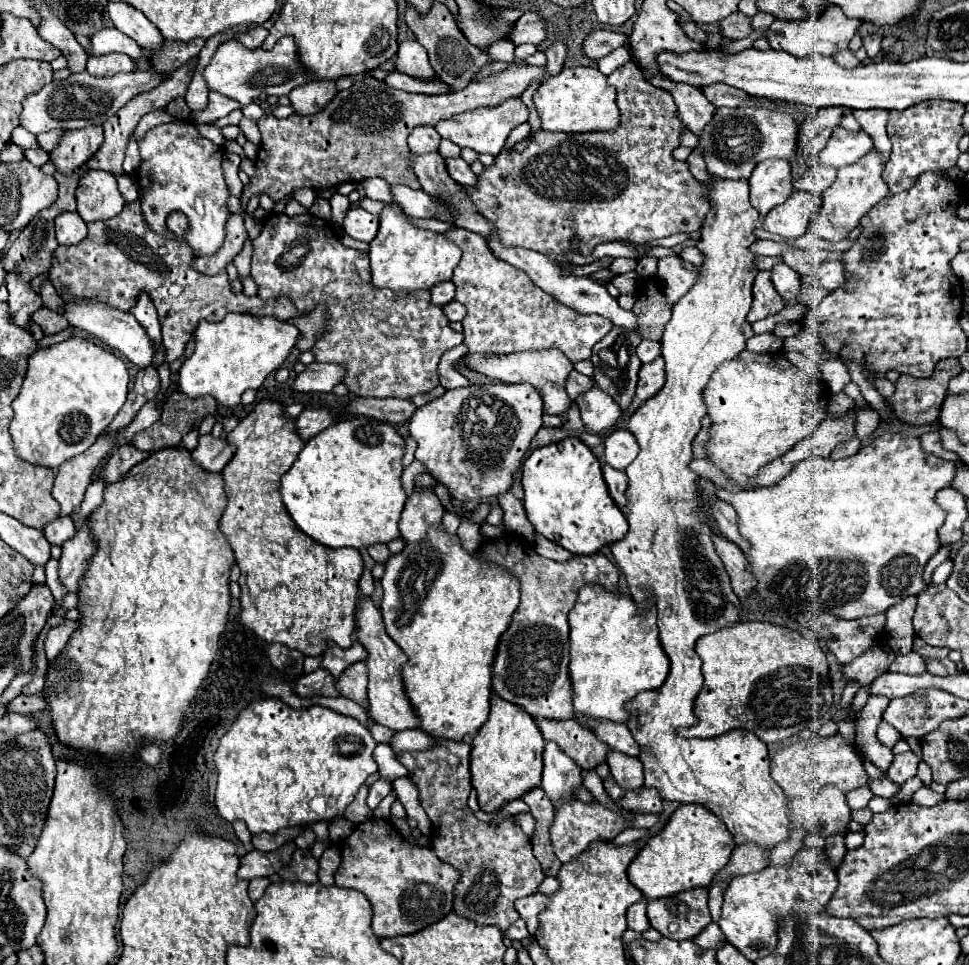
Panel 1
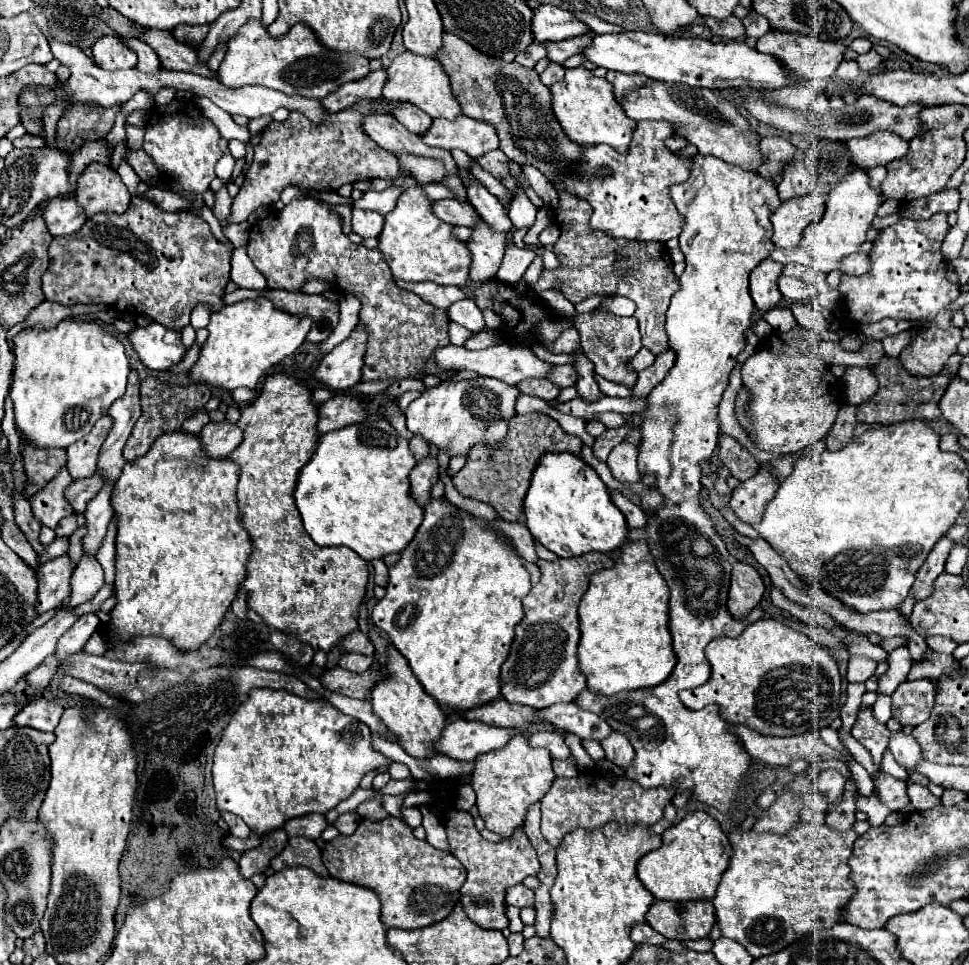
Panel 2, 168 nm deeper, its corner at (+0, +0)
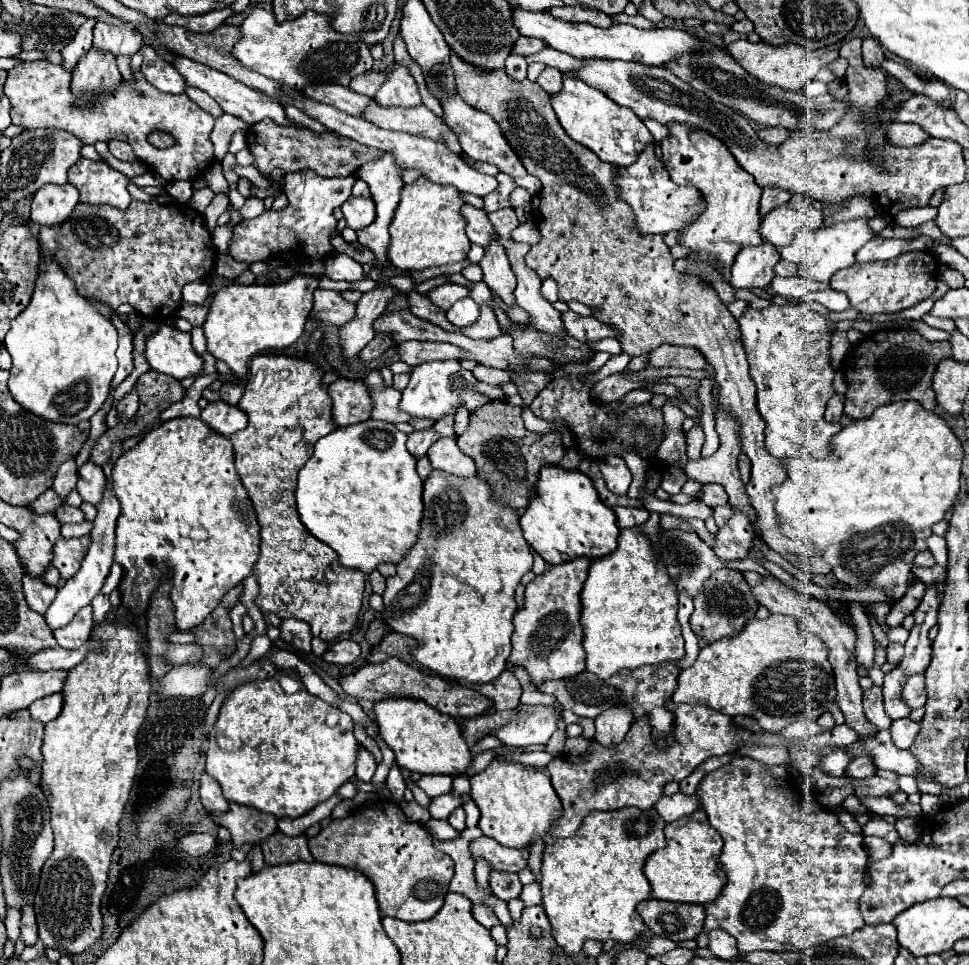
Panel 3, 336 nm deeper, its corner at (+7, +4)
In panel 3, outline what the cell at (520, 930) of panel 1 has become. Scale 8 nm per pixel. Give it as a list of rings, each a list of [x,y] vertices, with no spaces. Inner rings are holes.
[[[533,882],[533,884],[523,886],[523,892],[521,892],[521,896],[519,896],[519,898],[523,900],[525,908],[541,904],[541,890],[539,890],[539,884],[537,884],[537,882]]]

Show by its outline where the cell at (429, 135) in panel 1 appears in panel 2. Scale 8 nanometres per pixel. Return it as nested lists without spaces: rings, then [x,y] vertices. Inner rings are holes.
[[[390,102],[390,110],[392,110],[392,116],[398,122],[402,122],[416,136],[424,134],[430,128],[430,124],[432,124],[432,118],[424,110],[416,108],[414,104],[408,104],[408,102],[394,104],[394,102]]]

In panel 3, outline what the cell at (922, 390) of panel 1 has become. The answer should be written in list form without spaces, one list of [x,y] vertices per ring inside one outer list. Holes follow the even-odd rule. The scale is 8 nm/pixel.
[[[883,330],[865,336],[847,352],[843,362],[849,386],[845,394],[845,414],[855,420],[863,420],[869,418],[879,406],[899,400],[917,400],[925,410],[933,410],[937,402],[931,382],[939,362],[945,358],[951,358],[949,342],[927,342],[917,332]]]

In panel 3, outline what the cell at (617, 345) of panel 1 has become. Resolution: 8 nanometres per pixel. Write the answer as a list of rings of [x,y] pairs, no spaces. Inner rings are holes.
[[[569,310],[563,314],[563,320],[565,320],[565,330],[569,332],[569,336],[573,336],[575,340],[583,344],[599,342],[605,338],[617,338],[617,340],[621,338],[621,334],[613,330],[611,324],[603,324],[597,318],[583,318]]]

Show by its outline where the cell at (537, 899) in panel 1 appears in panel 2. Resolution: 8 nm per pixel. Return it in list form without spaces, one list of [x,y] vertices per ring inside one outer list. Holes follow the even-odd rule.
[[[516,884],[516,886],[508,888],[508,892],[506,892],[506,904],[514,904],[518,908],[534,906],[534,892],[530,888],[526,888],[524,884]]]

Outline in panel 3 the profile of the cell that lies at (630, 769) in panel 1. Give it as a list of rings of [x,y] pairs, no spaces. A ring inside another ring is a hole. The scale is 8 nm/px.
[[[621,706],[609,708],[595,718],[597,732],[593,740],[603,748],[615,748],[629,732],[631,722],[633,722],[633,714],[629,712],[629,708],[621,708]]]

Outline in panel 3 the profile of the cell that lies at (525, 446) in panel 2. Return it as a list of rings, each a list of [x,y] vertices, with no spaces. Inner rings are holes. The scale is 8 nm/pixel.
[[[489,402],[477,416],[471,414],[467,434],[457,438],[457,446],[463,454],[471,456],[477,466],[477,478],[491,488],[491,498],[503,506],[523,512],[531,498],[533,484],[537,482],[539,468],[543,464],[559,464],[565,456],[565,446],[559,432],[537,434],[529,432],[521,418],[521,408],[509,402]]]

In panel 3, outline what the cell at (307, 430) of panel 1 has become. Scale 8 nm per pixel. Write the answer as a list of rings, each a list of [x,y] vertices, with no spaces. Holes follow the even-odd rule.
[[[339,378],[329,384],[329,396],[333,400],[333,424],[349,426],[363,422],[371,416],[371,400],[363,380]]]

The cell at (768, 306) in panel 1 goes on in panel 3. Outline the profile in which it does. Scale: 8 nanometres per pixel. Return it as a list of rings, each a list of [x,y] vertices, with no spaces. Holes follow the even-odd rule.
[[[765,242],[757,248],[743,248],[737,254],[737,260],[731,268],[731,286],[741,290],[765,288],[775,276],[775,264],[779,262],[777,250],[773,244]]]

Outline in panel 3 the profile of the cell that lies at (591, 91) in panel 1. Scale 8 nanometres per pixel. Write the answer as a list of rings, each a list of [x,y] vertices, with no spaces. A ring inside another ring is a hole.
[[[563,74],[563,90],[551,96],[551,104],[555,114],[563,126],[563,130],[585,148],[593,150],[603,162],[629,166],[637,160],[637,154],[645,148],[647,142],[653,142],[643,120],[629,108],[621,108],[613,100],[609,100],[603,92],[587,86],[583,80]]]

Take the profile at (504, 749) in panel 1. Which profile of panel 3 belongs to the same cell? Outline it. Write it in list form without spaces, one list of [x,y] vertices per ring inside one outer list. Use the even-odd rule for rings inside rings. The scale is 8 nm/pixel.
[[[495,756],[483,772],[471,776],[469,780],[471,798],[481,810],[479,828],[485,836],[501,842],[503,846],[525,848],[537,838],[537,834],[545,838],[551,820],[561,812],[561,802],[551,786],[547,768],[533,768]]]

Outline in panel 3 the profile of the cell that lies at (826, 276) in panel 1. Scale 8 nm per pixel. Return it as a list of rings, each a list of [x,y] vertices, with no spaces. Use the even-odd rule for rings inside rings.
[[[921,236],[915,242],[909,240],[887,240],[887,238],[871,238],[857,254],[855,254],[855,262],[863,264],[863,262],[873,262],[873,260],[889,260],[893,256],[899,256],[901,252],[907,252],[909,248],[925,248],[925,236]]]

